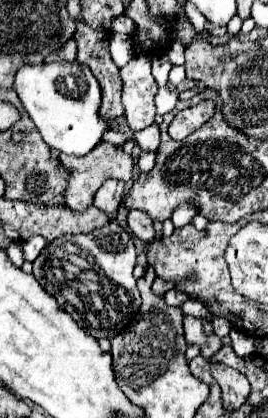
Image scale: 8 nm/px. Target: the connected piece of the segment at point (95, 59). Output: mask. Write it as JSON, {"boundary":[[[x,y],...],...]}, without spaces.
{"boundary":[[[79,22],[73,38],[77,42],[77,62],[87,64],[99,80],[103,92],[103,118],[109,120],[115,116],[123,116],[123,104],[119,98],[119,66],[115,66],[109,54],[109,34],[103,30],[93,30],[91,26]]]}

